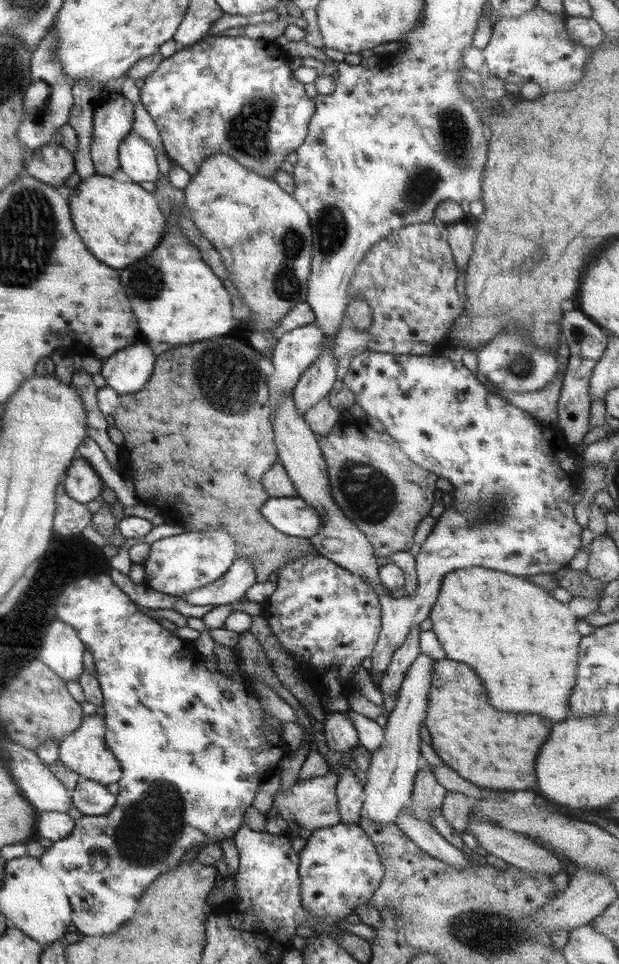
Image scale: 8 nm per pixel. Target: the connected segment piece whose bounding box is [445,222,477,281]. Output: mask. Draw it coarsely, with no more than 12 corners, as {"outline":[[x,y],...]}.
{"outline":[[464,222],[445,226],[446,241],[466,281],[477,229]]}

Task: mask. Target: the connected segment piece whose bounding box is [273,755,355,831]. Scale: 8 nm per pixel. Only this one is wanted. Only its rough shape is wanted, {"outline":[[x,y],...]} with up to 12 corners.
{"outline":[[343,757],[325,776],[278,792],[287,824],[311,831],[340,823],[336,783],[354,762]]}

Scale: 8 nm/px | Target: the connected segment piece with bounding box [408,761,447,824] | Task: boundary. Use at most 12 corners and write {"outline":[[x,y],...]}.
{"outline":[[423,761],[415,779],[411,816],[432,824],[446,792]]}

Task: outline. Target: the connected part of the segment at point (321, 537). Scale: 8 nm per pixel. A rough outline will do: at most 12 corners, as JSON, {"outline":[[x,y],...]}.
{"outline":[[293,392],[274,411],[278,462],[322,528],[320,555],[380,584],[370,540],[332,498],[316,433]]}

